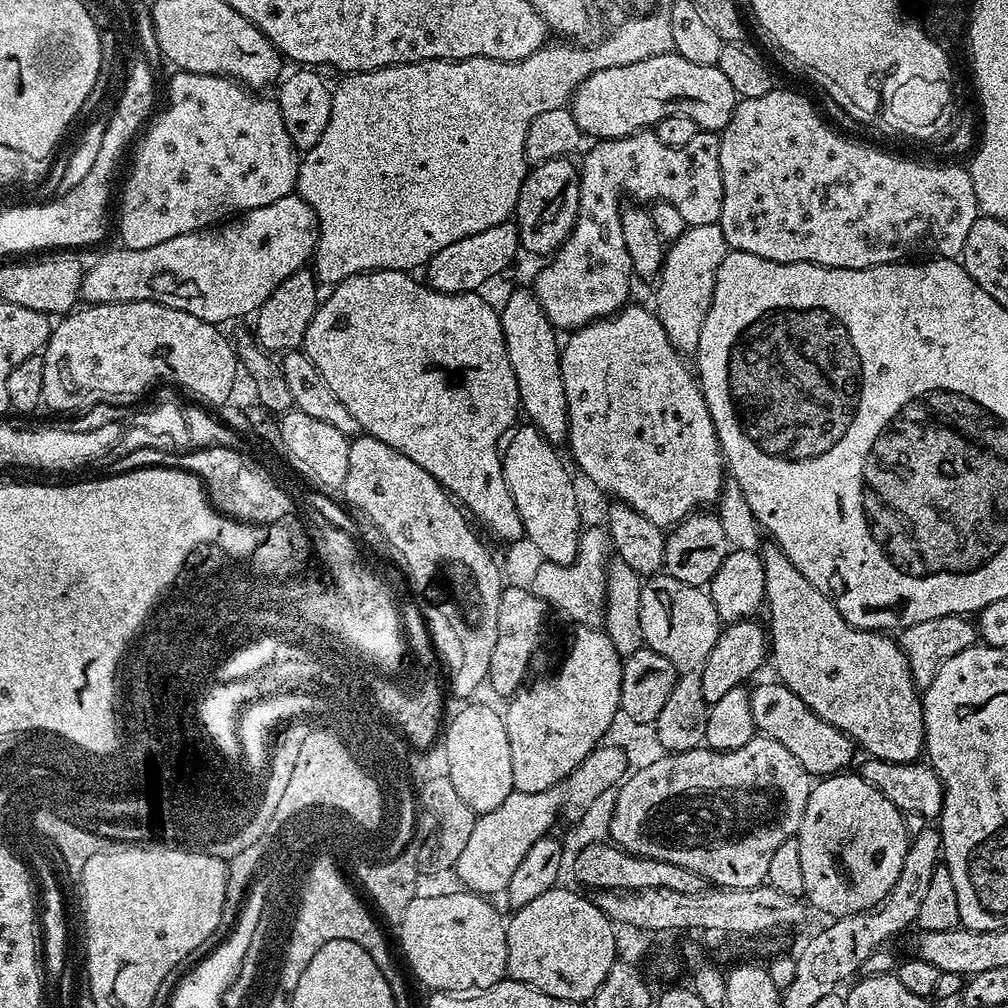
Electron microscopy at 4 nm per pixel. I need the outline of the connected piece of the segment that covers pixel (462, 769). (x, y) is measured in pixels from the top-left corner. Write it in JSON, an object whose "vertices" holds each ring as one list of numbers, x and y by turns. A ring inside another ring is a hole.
{"vertices":[[488,704,466,705,452,721,450,719,447,721,442,732,442,742,443,740,444,760,448,763,446,775,454,784,454,790,458,790,458,798,462,798,462,802,469,804,474,813,479,814,494,810,514,790,509,742,506,738,504,718,499,711,495,712]]}

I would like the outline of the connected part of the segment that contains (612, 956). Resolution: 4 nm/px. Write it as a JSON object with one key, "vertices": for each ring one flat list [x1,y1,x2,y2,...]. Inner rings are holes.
{"vertices":[[553,886,535,897,519,905,506,920,506,946,508,947,507,975,511,979,528,984,540,992,550,994,563,1000,588,1002,601,986,603,979,618,960,616,950,617,929,613,921,599,907,595,899,587,900,568,888]]}

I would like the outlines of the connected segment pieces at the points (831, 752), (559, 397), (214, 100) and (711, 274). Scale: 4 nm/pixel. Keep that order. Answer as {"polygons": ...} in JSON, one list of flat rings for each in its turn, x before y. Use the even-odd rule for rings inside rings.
{"polygons":[[[779,682,760,684,756,689,751,689,748,705,752,711,753,725,763,735,782,742,782,746,786,746,786,750,790,750,790,754,794,754,794,758,800,761,800,767,805,773,818,770,832,772,843,769,840,768,843,764,851,762,854,749,852,737,824,720,798,694,791,692,788,685]],[[539,304,536,307,536,324,532,324,532,332,524,332,524,336,516,336,516,340,512,340,512,344,504,345,510,358,510,366,514,370,514,378,518,382,518,394,523,415,535,424,538,431,548,439,549,444,560,446,568,439,568,407,566,406,566,390,562,386,562,374,560,373,562,348,558,340,556,344,556,336,558,336,557,329,552,327,548,315]],[[184,71,173,85,171,111,156,124,138,162,130,165,132,173,120,204,119,243,130,250,146,250,158,246,158,242,199,232,229,214,243,214,251,208,278,202,278,198,293,191,297,164,298,149,286,128,280,129,280,116,272,104,264,104,254,95,244,96,244,91,240,93,237,84,227,76]],[[719,223,696,224,685,227,675,237,676,241,667,245,663,264,658,275,660,285,656,288,656,317,662,322,670,342,676,351,689,354,701,347,702,333,706,328,708,308,713,302,716,291,716,272,720,261,726,255,724,235]]]}

